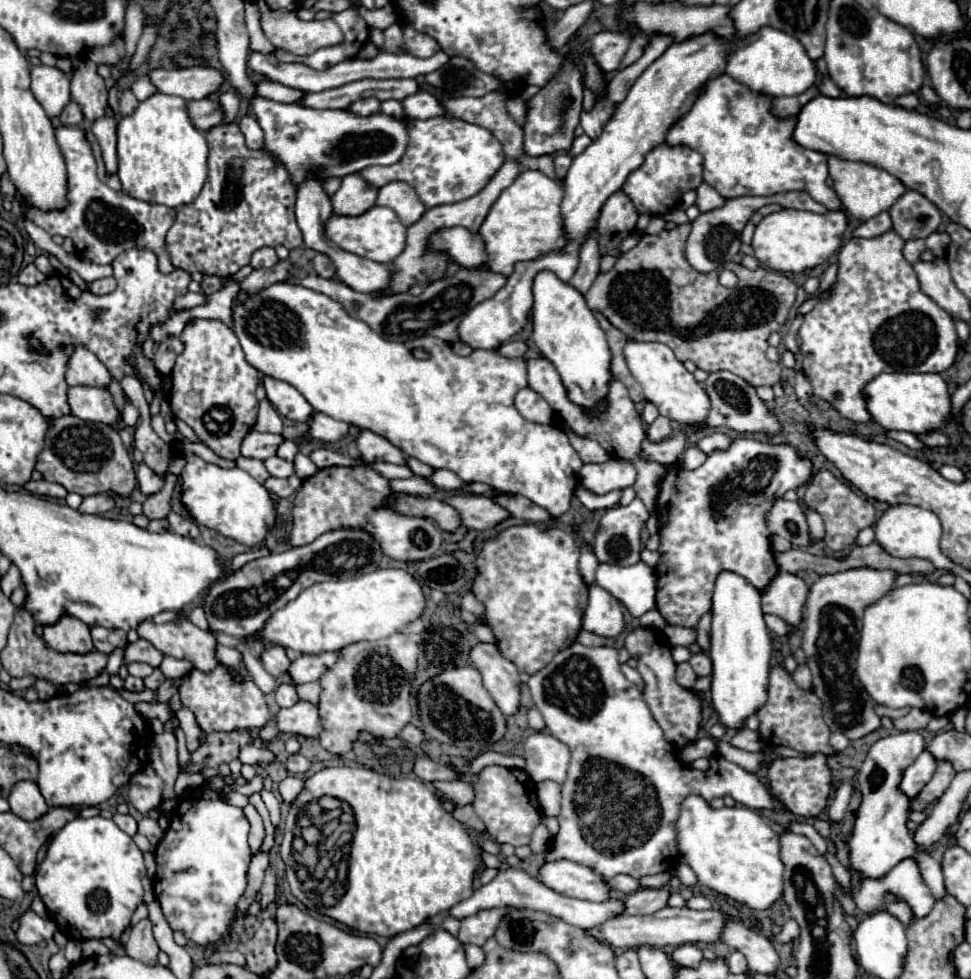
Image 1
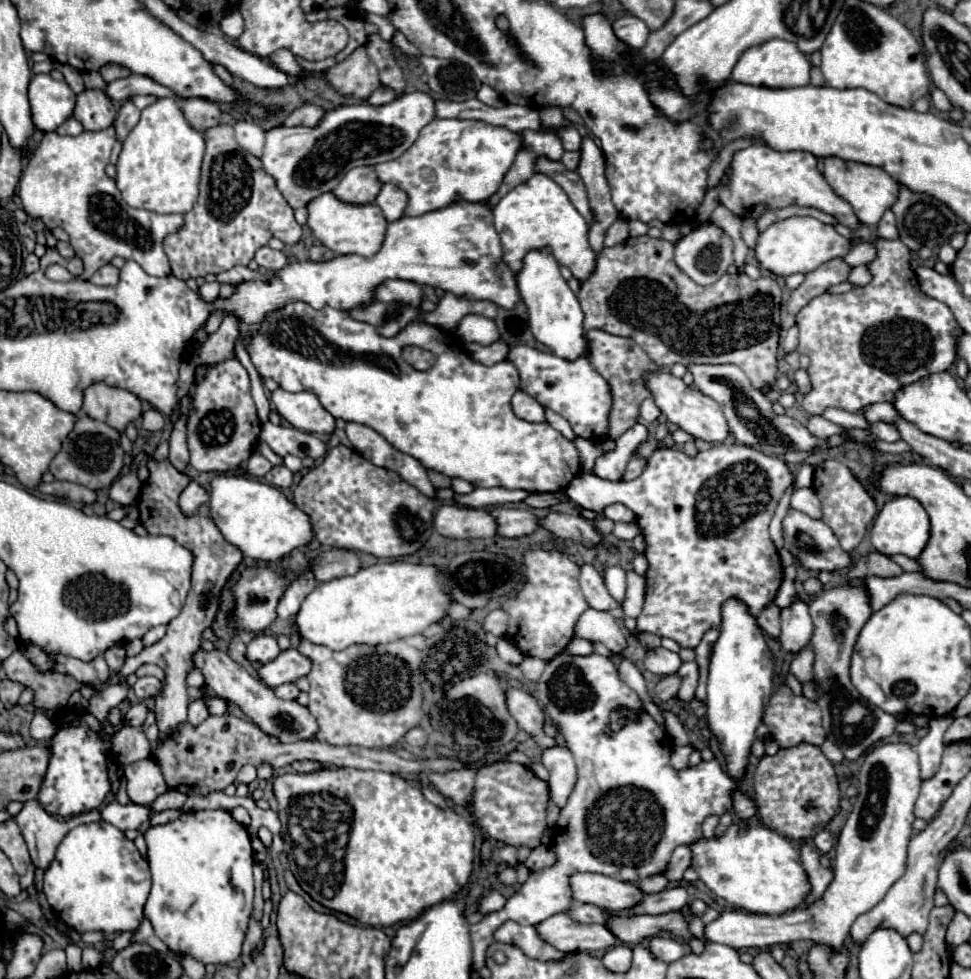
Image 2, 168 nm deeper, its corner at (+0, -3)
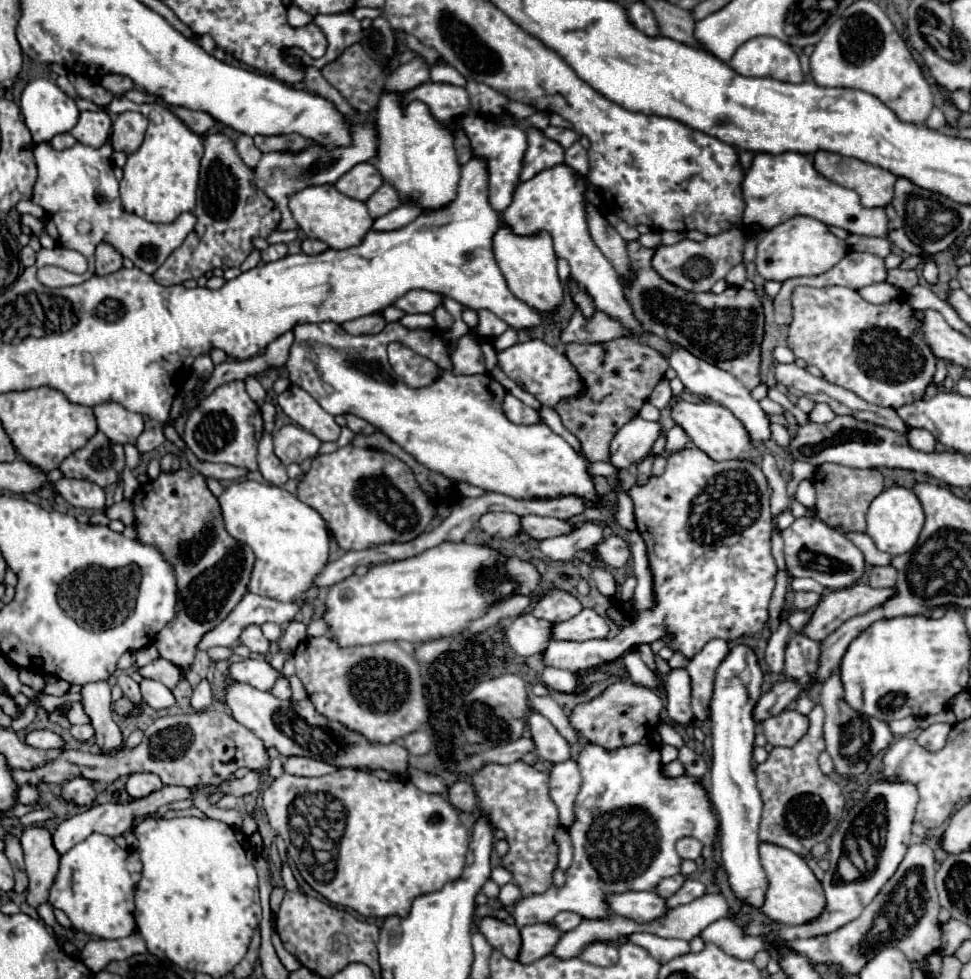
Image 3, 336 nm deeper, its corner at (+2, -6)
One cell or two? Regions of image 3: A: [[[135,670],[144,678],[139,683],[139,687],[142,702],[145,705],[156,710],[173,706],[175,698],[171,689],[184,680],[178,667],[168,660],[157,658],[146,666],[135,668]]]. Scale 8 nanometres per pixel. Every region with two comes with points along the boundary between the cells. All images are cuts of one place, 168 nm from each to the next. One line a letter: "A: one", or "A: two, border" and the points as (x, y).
A: two, border (144, 679), (156, 679), (170, 689)

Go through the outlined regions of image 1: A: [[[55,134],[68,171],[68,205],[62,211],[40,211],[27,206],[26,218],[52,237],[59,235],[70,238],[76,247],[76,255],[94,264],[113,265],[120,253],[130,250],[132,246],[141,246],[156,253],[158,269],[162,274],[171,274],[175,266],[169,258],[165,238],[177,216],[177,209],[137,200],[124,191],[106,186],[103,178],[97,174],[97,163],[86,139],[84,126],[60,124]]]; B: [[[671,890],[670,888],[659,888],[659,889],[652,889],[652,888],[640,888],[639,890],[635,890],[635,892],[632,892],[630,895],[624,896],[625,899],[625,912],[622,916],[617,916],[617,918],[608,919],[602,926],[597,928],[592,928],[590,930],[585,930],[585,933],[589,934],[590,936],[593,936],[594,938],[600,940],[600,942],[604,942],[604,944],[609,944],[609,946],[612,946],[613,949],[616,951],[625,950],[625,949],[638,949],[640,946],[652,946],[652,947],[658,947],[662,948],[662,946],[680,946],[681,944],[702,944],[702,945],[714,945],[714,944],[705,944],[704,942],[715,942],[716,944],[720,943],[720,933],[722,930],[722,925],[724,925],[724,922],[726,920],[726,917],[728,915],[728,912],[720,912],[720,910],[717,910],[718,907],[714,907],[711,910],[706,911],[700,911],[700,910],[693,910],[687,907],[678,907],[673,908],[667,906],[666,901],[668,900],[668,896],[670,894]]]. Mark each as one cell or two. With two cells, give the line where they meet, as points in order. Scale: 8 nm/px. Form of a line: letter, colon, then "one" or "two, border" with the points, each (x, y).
A: one
B: two, border (666, 905), (652, 913), (624, 915)

